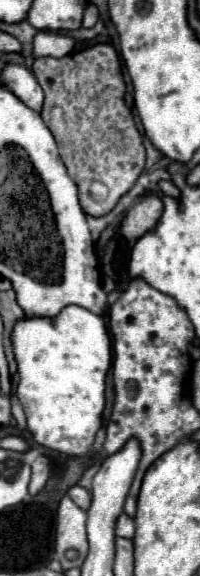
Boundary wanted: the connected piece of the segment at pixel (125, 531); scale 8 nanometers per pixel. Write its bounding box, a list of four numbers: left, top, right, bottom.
[116,514,134,538]

